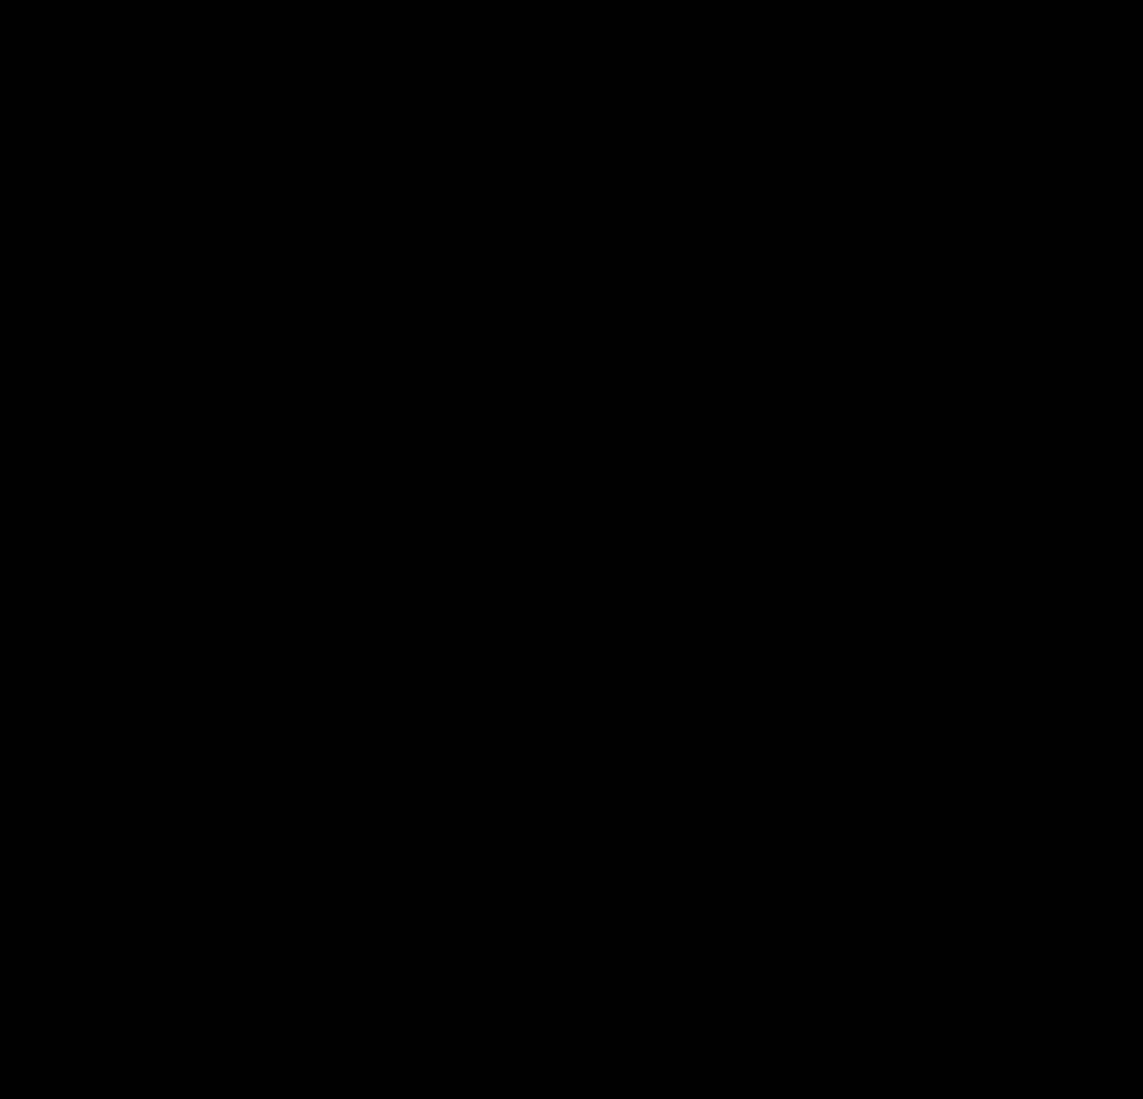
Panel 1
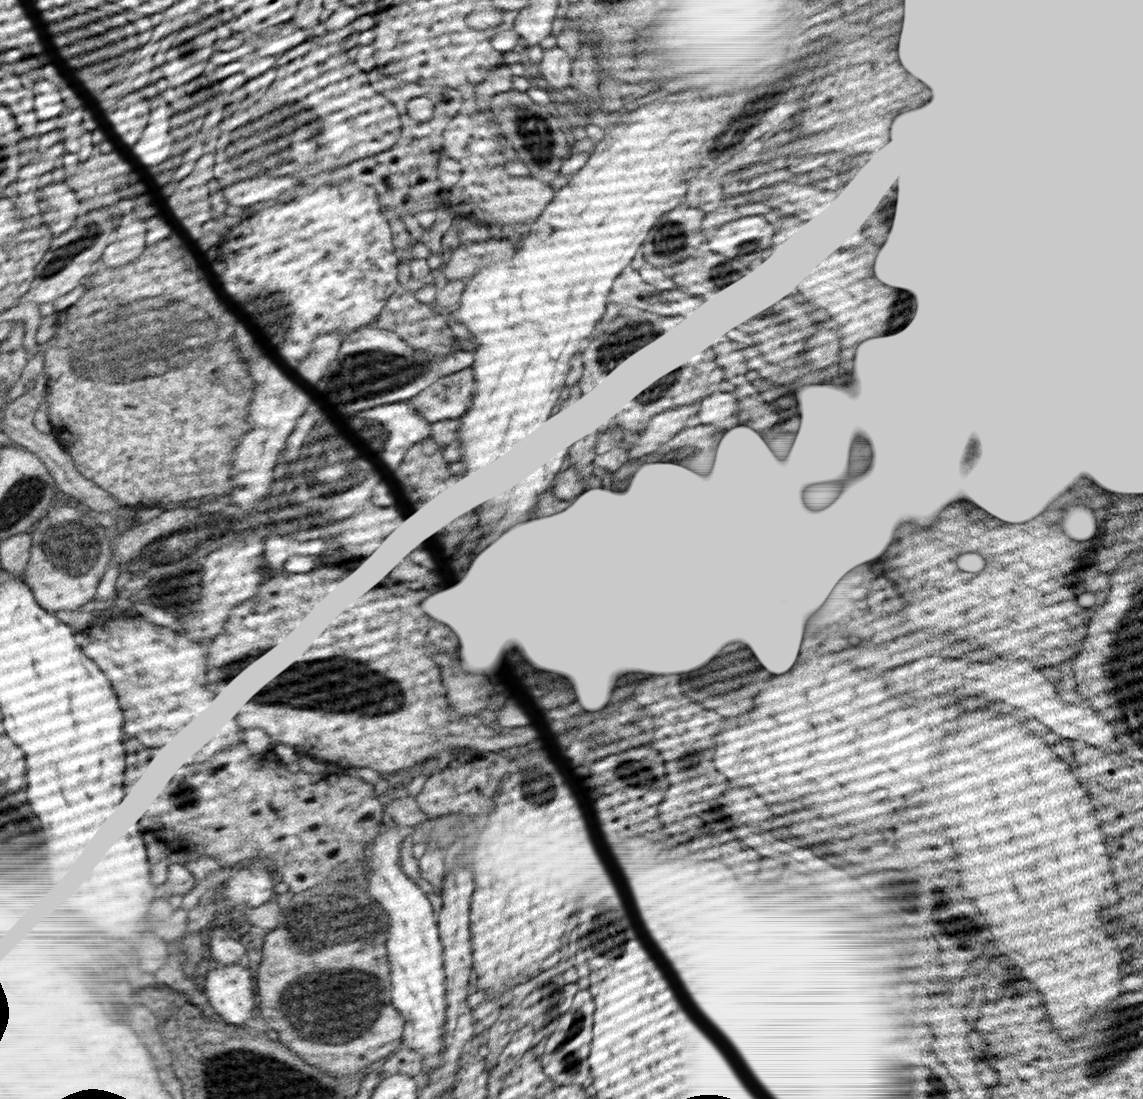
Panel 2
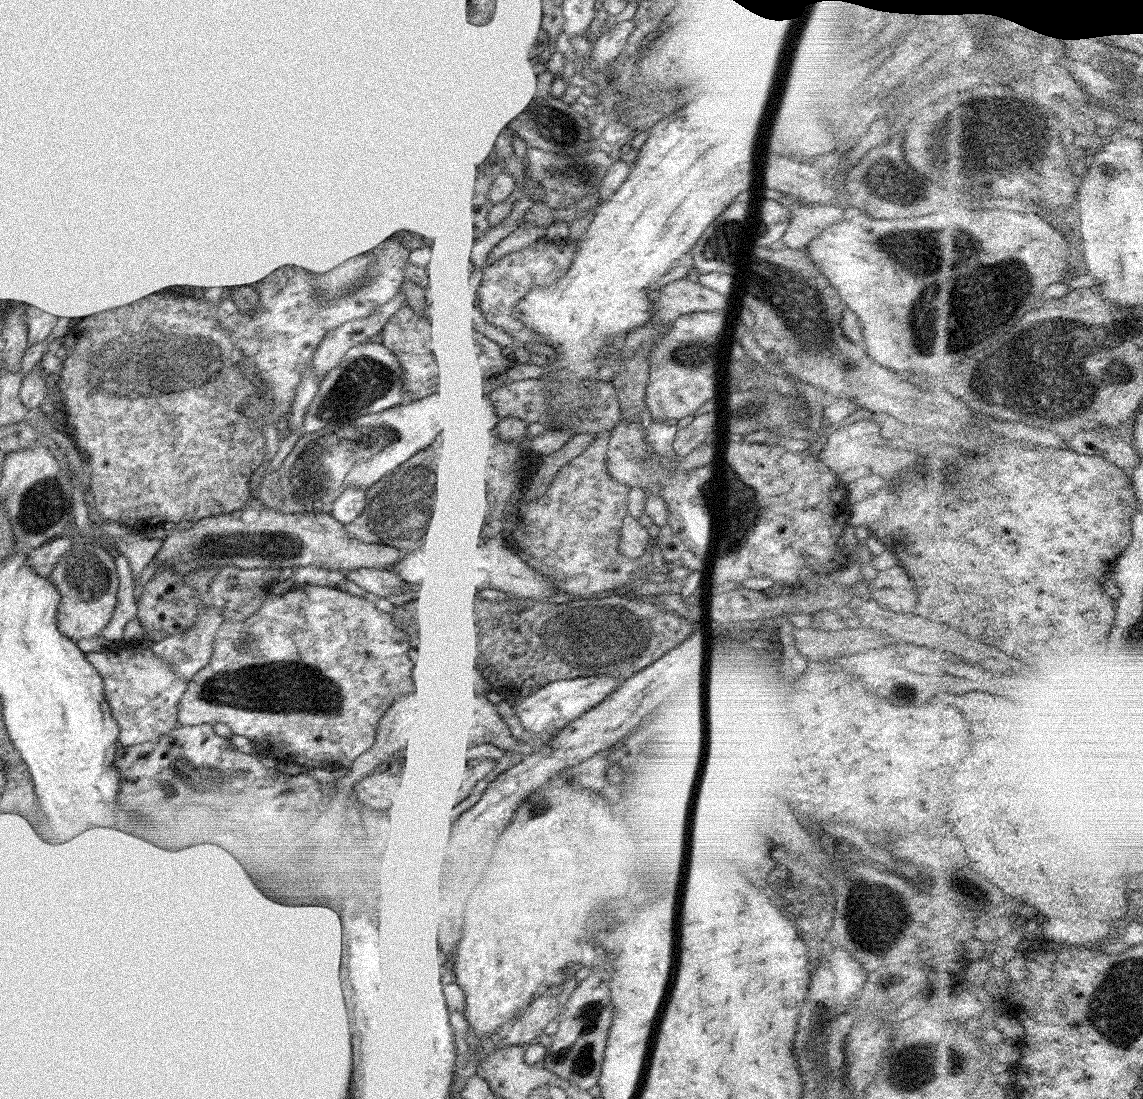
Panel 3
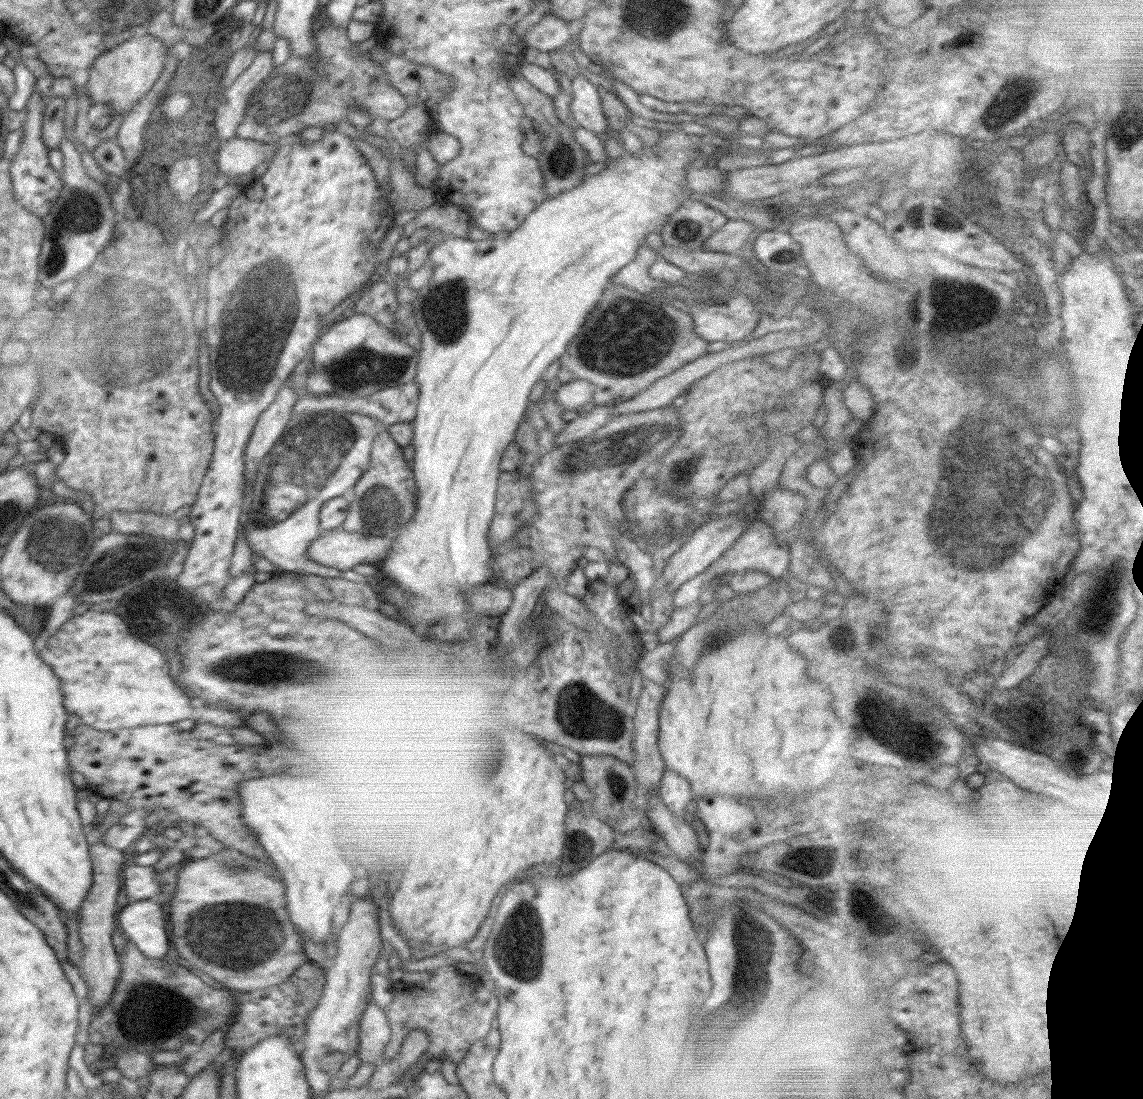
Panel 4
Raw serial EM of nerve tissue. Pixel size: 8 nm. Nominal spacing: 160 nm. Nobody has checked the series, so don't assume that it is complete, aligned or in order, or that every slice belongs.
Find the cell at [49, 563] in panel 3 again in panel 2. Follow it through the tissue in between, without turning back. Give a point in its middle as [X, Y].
[14, 554]

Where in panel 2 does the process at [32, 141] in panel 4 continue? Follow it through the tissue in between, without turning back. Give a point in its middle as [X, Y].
[60, 209]

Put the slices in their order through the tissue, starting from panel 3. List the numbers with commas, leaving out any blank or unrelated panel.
3, 2, 4

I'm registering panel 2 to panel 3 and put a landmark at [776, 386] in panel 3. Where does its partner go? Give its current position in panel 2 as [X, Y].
[756, 415]

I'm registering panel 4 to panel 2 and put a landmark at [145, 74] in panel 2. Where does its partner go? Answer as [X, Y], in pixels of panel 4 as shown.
[159, 39]

